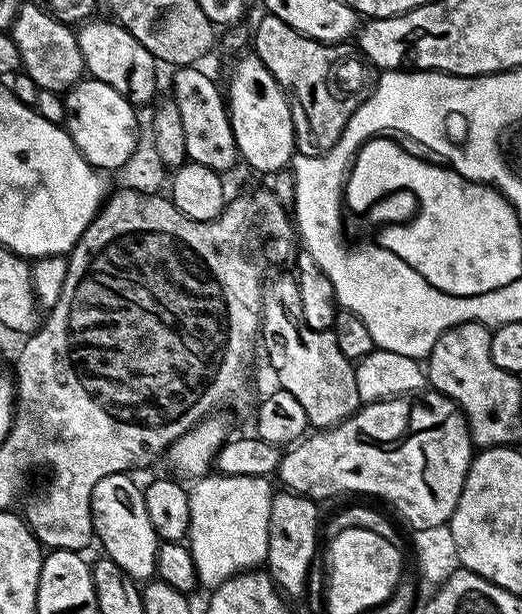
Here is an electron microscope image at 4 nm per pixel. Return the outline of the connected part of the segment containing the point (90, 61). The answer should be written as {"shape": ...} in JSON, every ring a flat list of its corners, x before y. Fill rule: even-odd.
{"shape":[[88,19,82,22,75,35,77,47,81,47,84,70,94,80,109,83,113,91,120,93,132,105,142,107,148,104,147,106,150,106,156,100,155,88,159,85,159,77,155,74,155,68,157,68,155,56,145,51,145,47,141,47,141,43,137,43,137,39,133,39,133,35,129,35,127,28,118,21,95,20]]}

